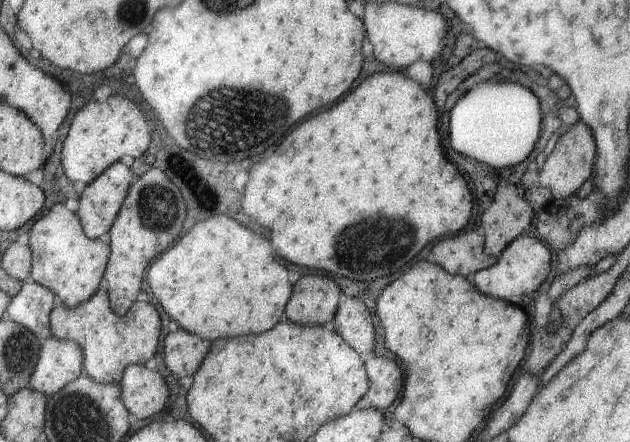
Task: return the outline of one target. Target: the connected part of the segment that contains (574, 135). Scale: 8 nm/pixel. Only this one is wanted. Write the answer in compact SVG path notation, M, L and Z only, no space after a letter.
M578 121L570 125L555 143L555 148L546 157L543 167L539 172L539 187L547 187L555 198L567 198L581 188L581 184L592 176L595 158L595 142L589 128Z

